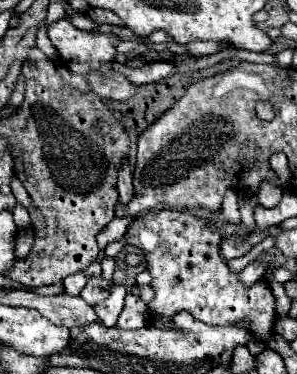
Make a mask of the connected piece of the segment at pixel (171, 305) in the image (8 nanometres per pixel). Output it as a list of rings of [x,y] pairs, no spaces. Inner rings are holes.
[[[159,210],[133,218],[125,236],[107,244],[105,254],[115,258],[125,248],[137,248],[145,256],[147,270],[153,278],[151,286],[155,290],[155,298],[149,304],[153,314],[171,318],[173,314],[185,310],[195,320],[213,326],[231,326],[243,318],[249,318],[253,322],[251,332],[259,338],[261,334],[271,334],[277,316],[275,298],[269,284],[265,280],[257,280],[253,286],[245,286],[239,280],[239,274],[227,266],[219,246],[221,232],[211,220],[179,210]]]

